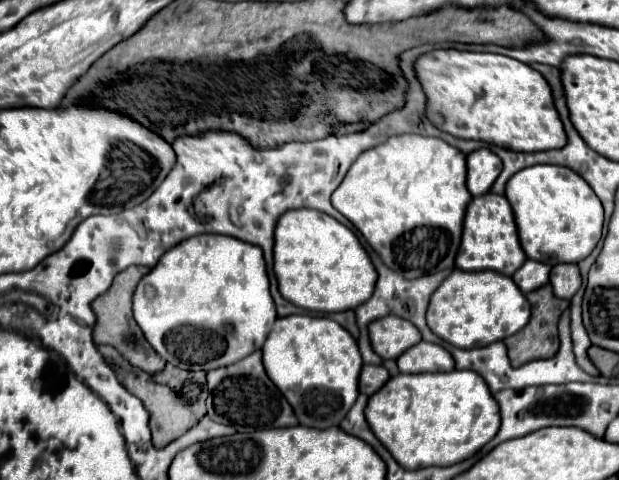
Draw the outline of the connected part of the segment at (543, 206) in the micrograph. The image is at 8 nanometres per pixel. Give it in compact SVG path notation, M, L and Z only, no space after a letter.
M532 165L518 171L506 183L506 199L512 205L518 237L528 259L546 265L578 263L590 255L602 237L602 203L588 183L568 167Z

